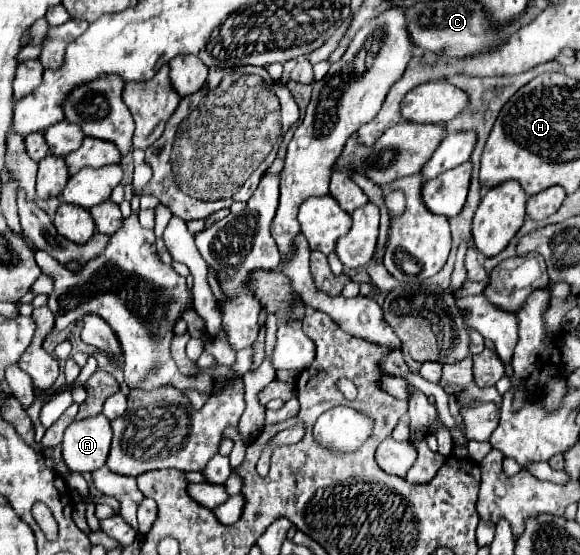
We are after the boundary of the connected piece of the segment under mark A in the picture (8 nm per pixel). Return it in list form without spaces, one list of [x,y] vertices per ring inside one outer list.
[[[102,414],[74,420],[64,432],[62,460],[72,472],[94,472],[106,464],[110,440],[110,420]]]

